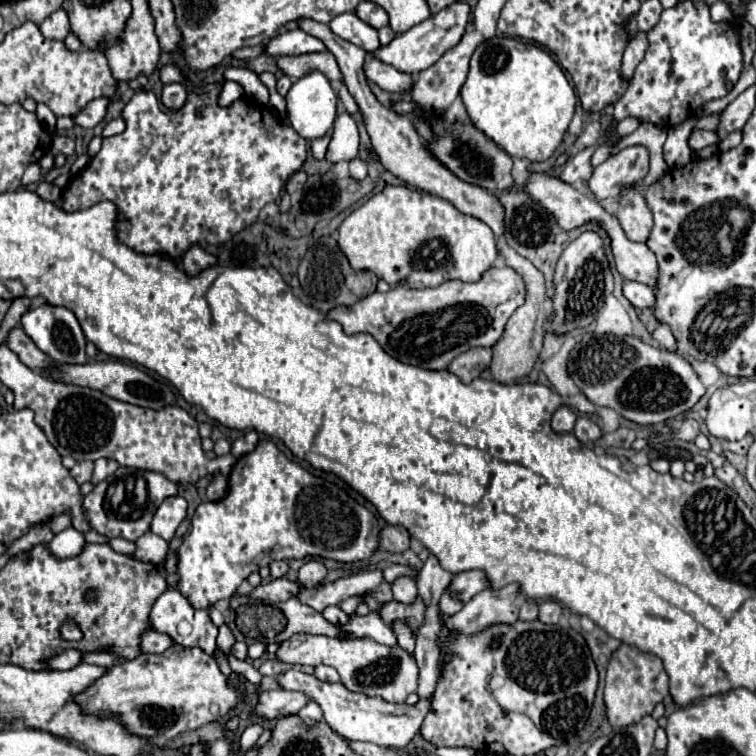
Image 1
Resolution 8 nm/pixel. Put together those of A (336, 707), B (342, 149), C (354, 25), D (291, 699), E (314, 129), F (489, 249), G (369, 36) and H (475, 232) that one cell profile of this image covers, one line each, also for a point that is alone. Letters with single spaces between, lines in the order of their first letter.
A
B
C G
D
E
F H

